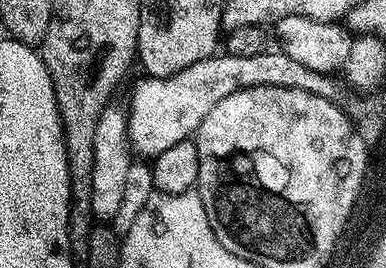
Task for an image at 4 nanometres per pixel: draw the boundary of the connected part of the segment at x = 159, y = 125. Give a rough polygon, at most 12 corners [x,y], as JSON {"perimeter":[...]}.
{"perimeter":[[214,53],[143,77],[128,99],[127,146],[155,157],[195,136],[243,87],[325,97],[303,58]]}

